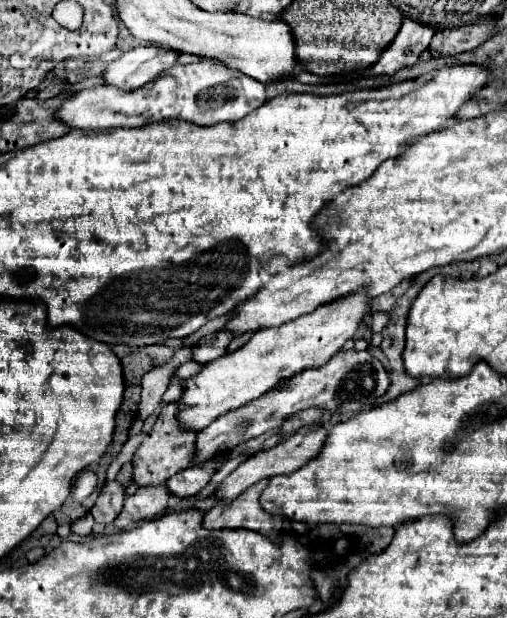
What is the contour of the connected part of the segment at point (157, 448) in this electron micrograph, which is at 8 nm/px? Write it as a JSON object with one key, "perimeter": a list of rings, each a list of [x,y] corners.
{"perimeter":[[[179,402],[165,404],[161,408],[161,414],[155,420],[149,436],[137,448],[137,452],[133,456],[133,480],[139,486],[161,486],[167,478],[171,478],[179,470],[185,470],[185,468],[193,466],[193,460],[197,456],[197,448],[195,448],[197,432],[195,430],[185,430],[179,424],[179,418],[177,418],[179,410],[181,410]]]}

